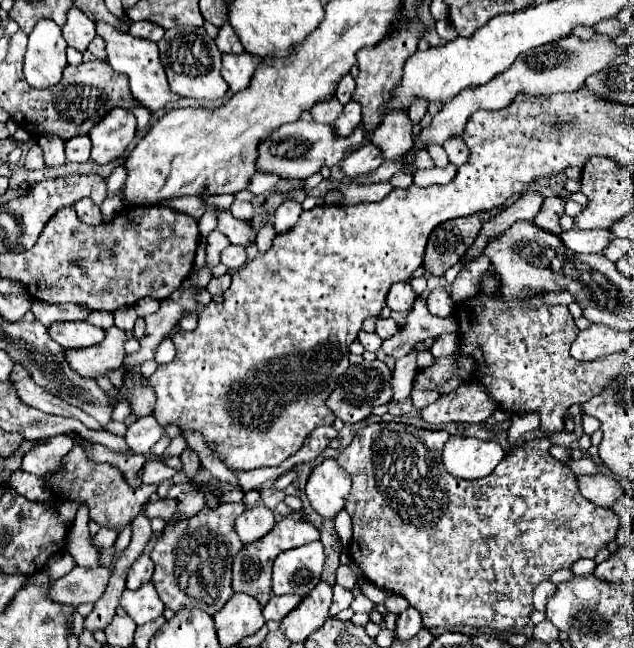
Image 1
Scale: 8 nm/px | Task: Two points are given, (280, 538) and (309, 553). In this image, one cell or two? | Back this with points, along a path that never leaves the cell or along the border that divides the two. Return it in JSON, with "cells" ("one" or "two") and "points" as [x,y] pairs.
{"cells":"two","points":[[273,595],[272,576],[273,563],[276,556],[280,552],[320,541]]}

